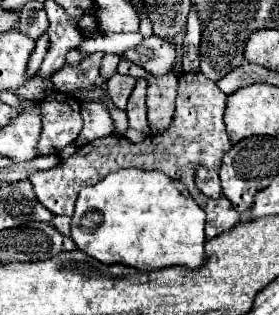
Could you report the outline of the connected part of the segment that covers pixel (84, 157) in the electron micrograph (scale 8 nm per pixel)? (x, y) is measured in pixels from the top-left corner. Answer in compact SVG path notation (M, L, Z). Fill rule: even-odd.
M202 72L194 74L182 74L180 76L180 88L176 98L176 116L170 124L170 128L164 134L152 134L140 144L130 144L122 136L106 136L100 140L94 140L92 144L86 144L74 152L74 156L68 158L68 162L60 162L54 168L46 172L36 172L30 176L30 182L34 186L36 198L46 206L52 214L74 214L74 204L78 198L78 192L84 186L94 186L102 178L106 178L110 172L122 170L122 168L138 168L138 170L160 170L170 178L176 178L184 182L190 188L192 198L206 210L206 238L216 238L230 228L234 228L240 222L240 214L232 208L232 204L222 196L218 200L210 200L208 196L200 194L194 182L194 170L196 166L206 168L220 168L222 156L230 150L230 140L224 126L224 108L226 108L226 94L208 80Z

